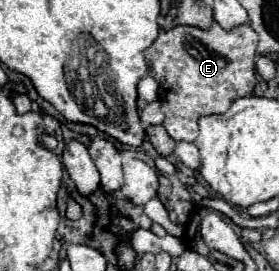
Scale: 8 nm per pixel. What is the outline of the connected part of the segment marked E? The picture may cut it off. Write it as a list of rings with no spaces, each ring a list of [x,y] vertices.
[[[214,23],[210,29],[190,27],[190,25],[178,25],[168,31],[162,31],[158,39],[146,49],[146,61],[150,63],[150,71],[154,73],[156,81],[160,83],[160,93],[164,97],[162,109],[166,113],[164,127],[170,133],[174,141],[188,141],[194,143],[198,137],[198,119],[204,115],[222,115],[228,111],[228,107],[244,97],[250,95],[256,87],[256,45],[258,35],[250,25],[240,25],[232,31],[224,31]]]

